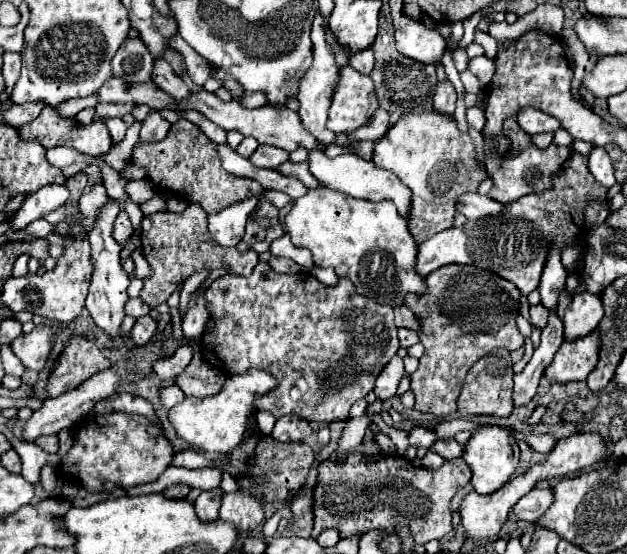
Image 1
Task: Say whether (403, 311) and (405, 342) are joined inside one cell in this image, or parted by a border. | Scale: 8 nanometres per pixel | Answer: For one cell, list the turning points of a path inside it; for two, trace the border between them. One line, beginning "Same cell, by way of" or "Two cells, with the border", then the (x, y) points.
Two cells, with the border (399, 329), (409, 328), (410, 330), (414, 330), (414, 332), (419, 333)

